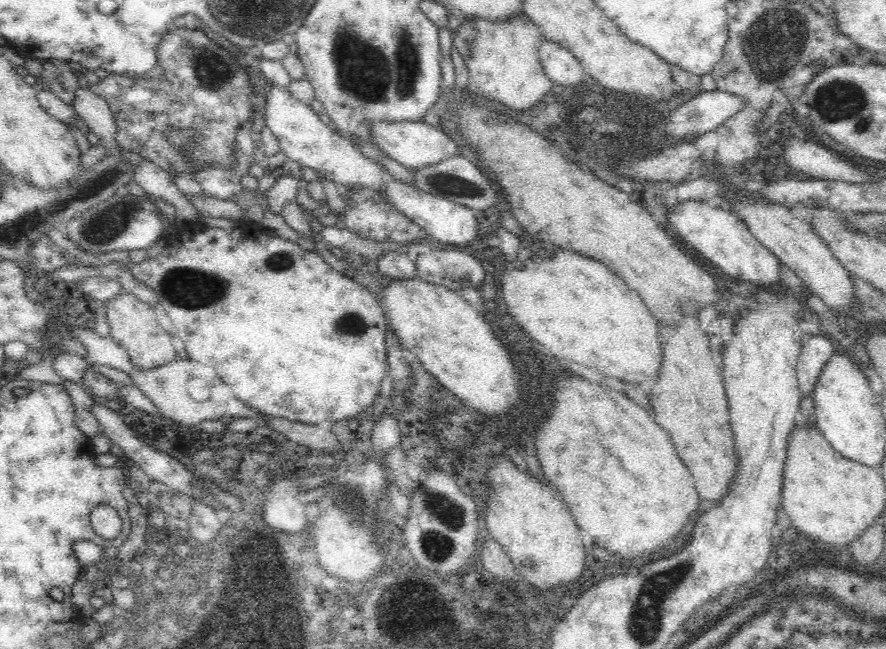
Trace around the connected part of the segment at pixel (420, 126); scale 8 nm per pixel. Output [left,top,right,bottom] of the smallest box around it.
[373,122,462,170]

